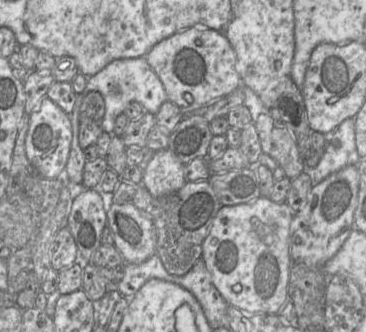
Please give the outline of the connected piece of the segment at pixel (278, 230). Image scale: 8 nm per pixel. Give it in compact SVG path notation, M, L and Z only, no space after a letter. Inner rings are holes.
M262 196L249 203L238 204L233 206L222 206L219 209L210 226L208 235L203 241L201 259L205 262L205 265L211 275L214 286L229 306L233 306L240 309L241 311L246 311L250 313L278 314L283 305L289 300L288 284L290 270L293 264L290 255L290 226L295 214L296 212L294 212L293 209L286 202L276 203L270 200L268 197ZM235 284L241 285L241 292L235 293L233 291L233 286Z

